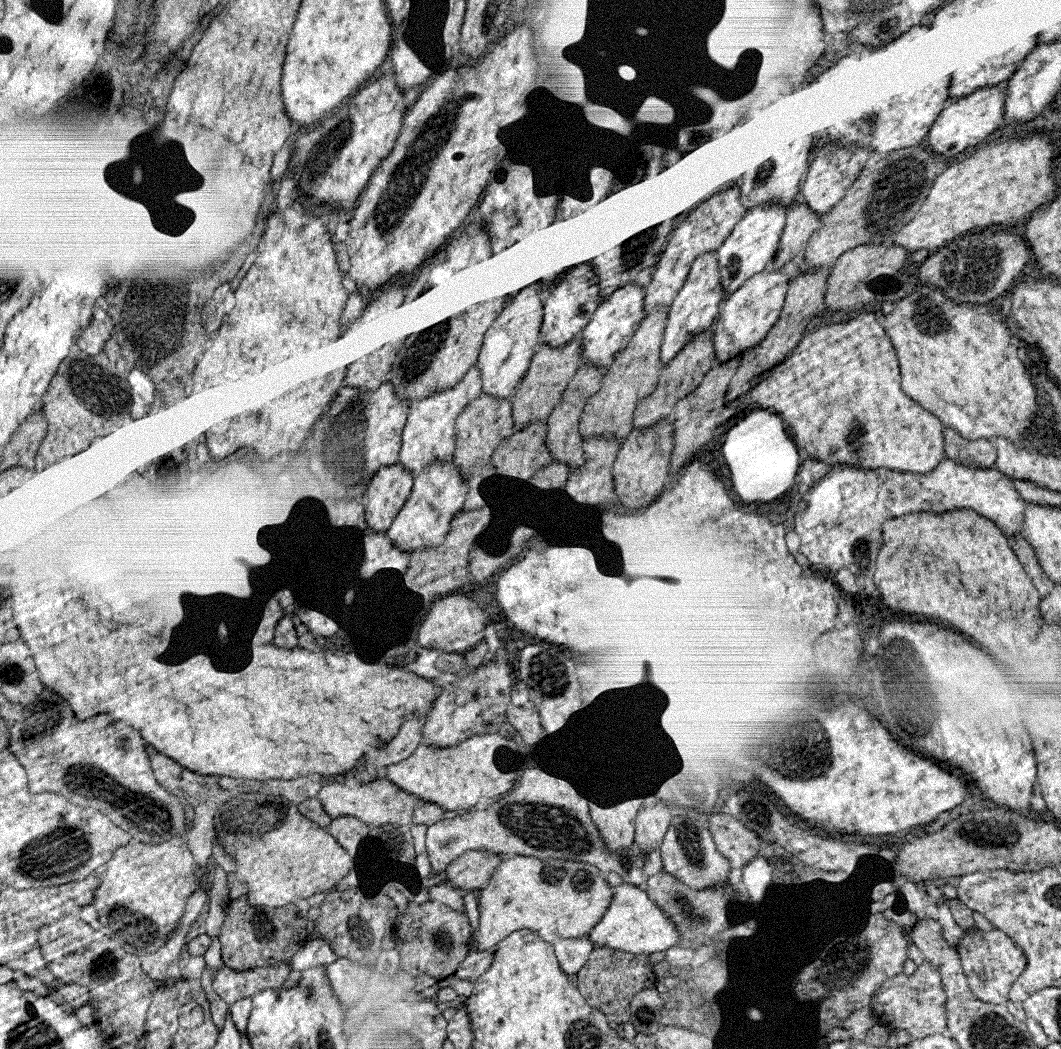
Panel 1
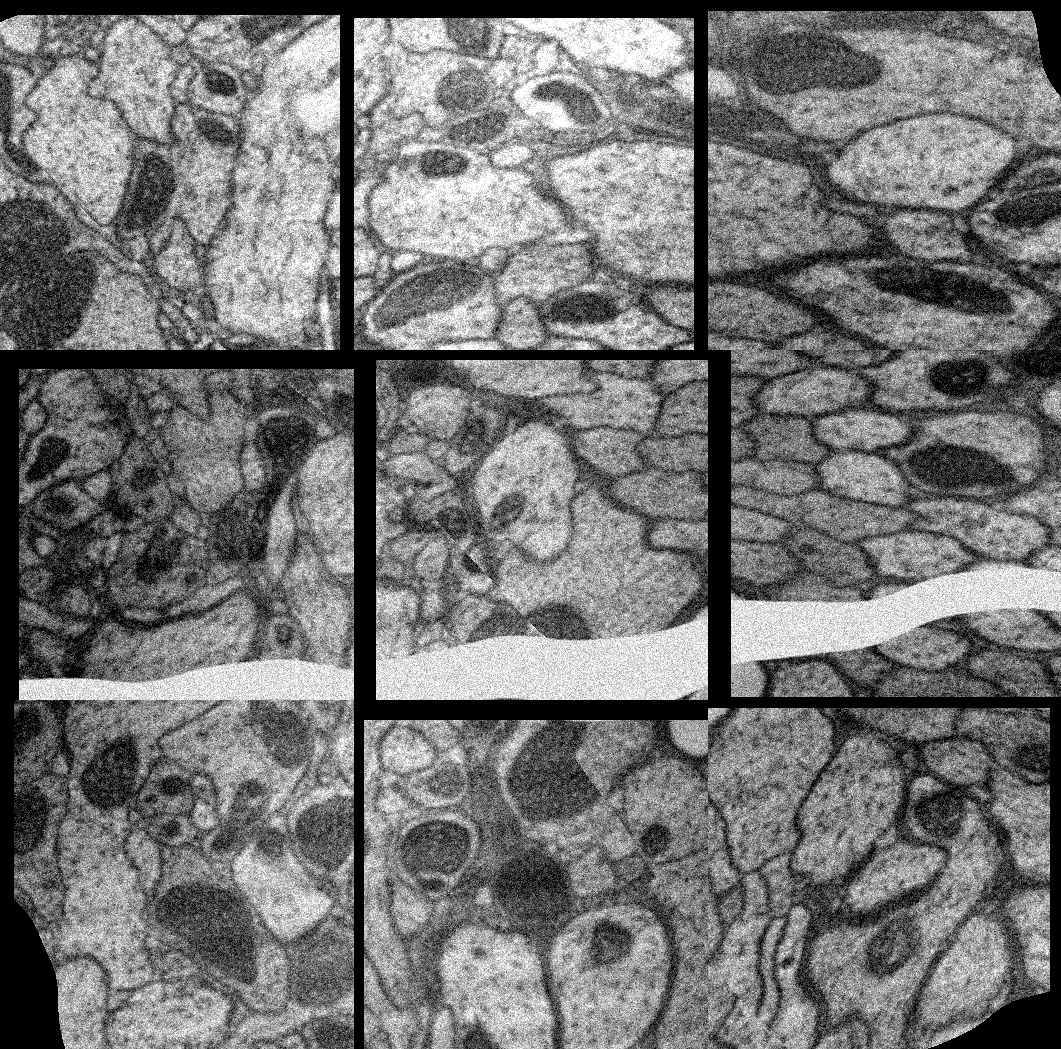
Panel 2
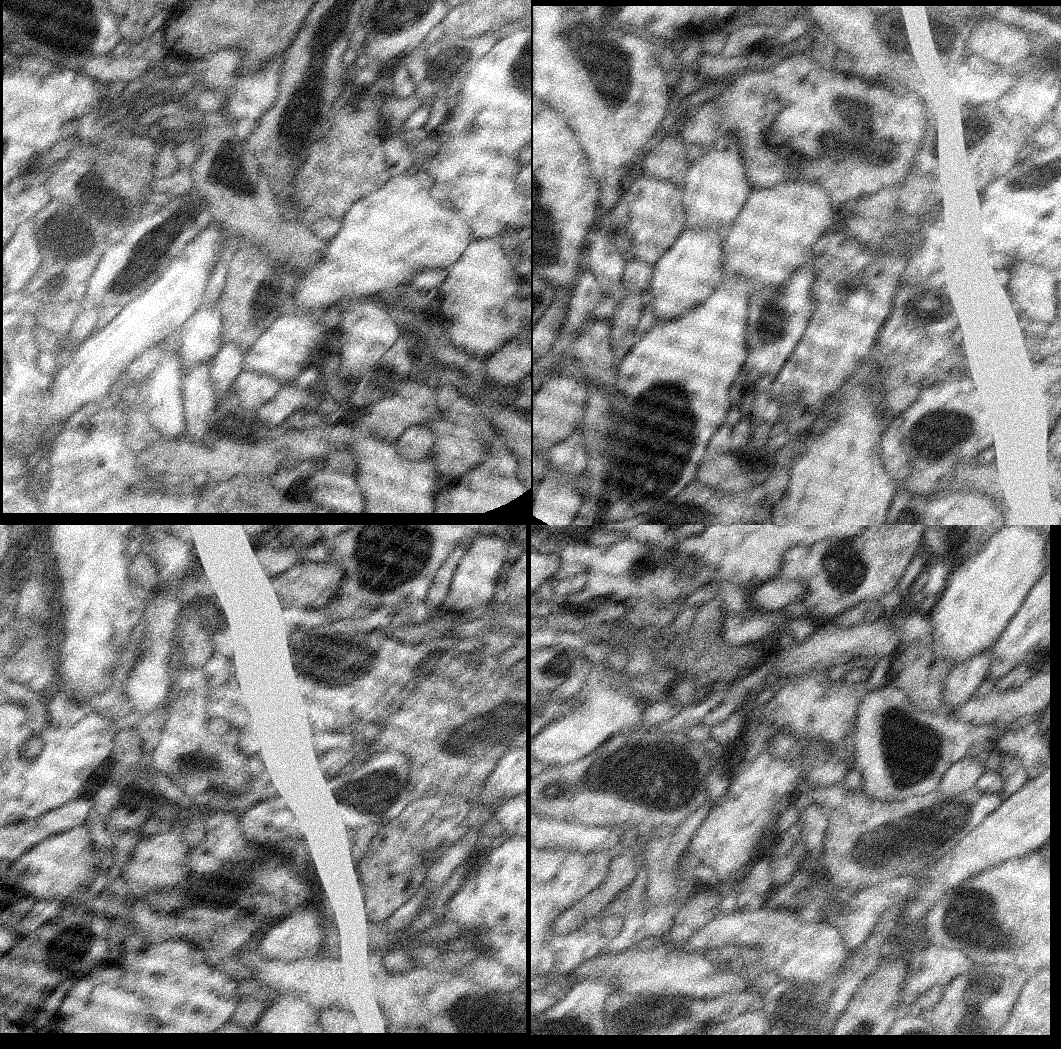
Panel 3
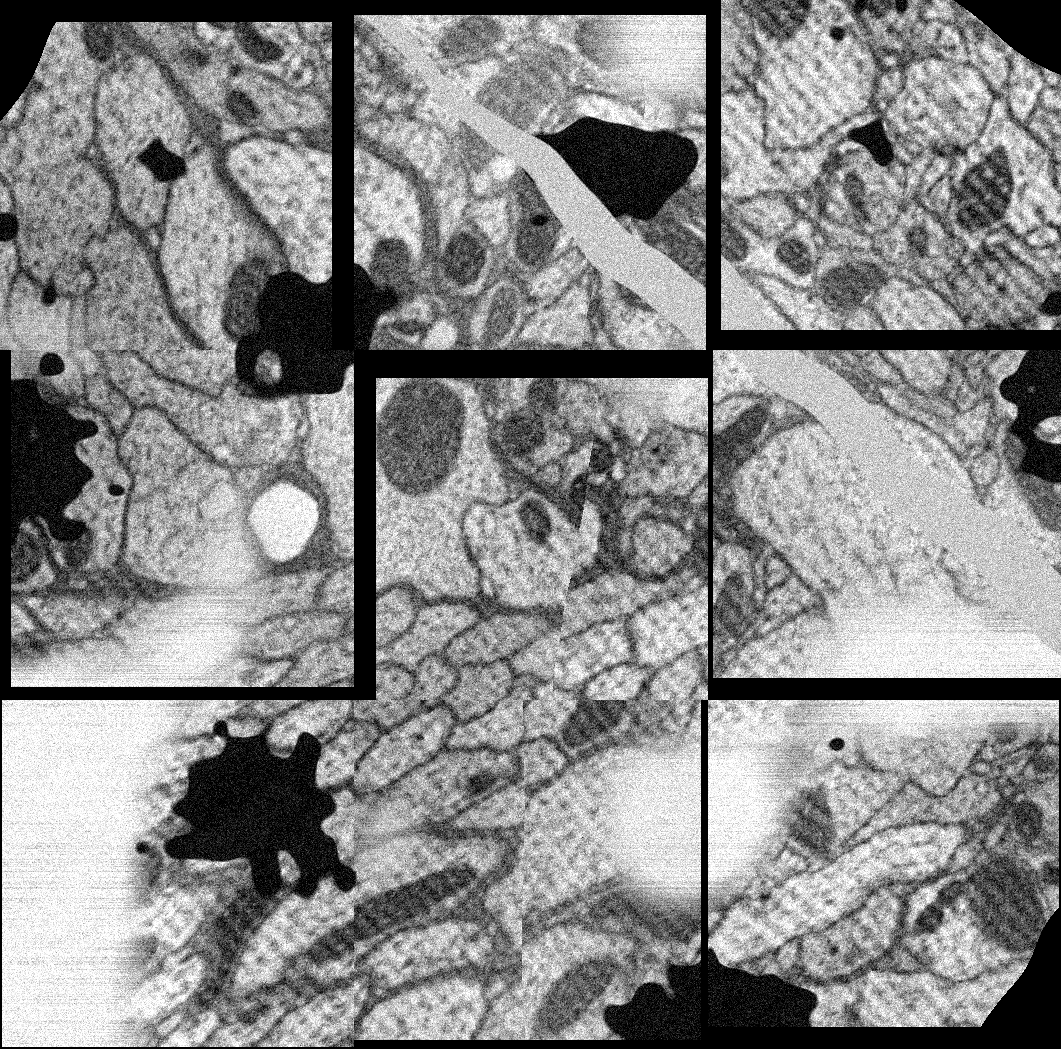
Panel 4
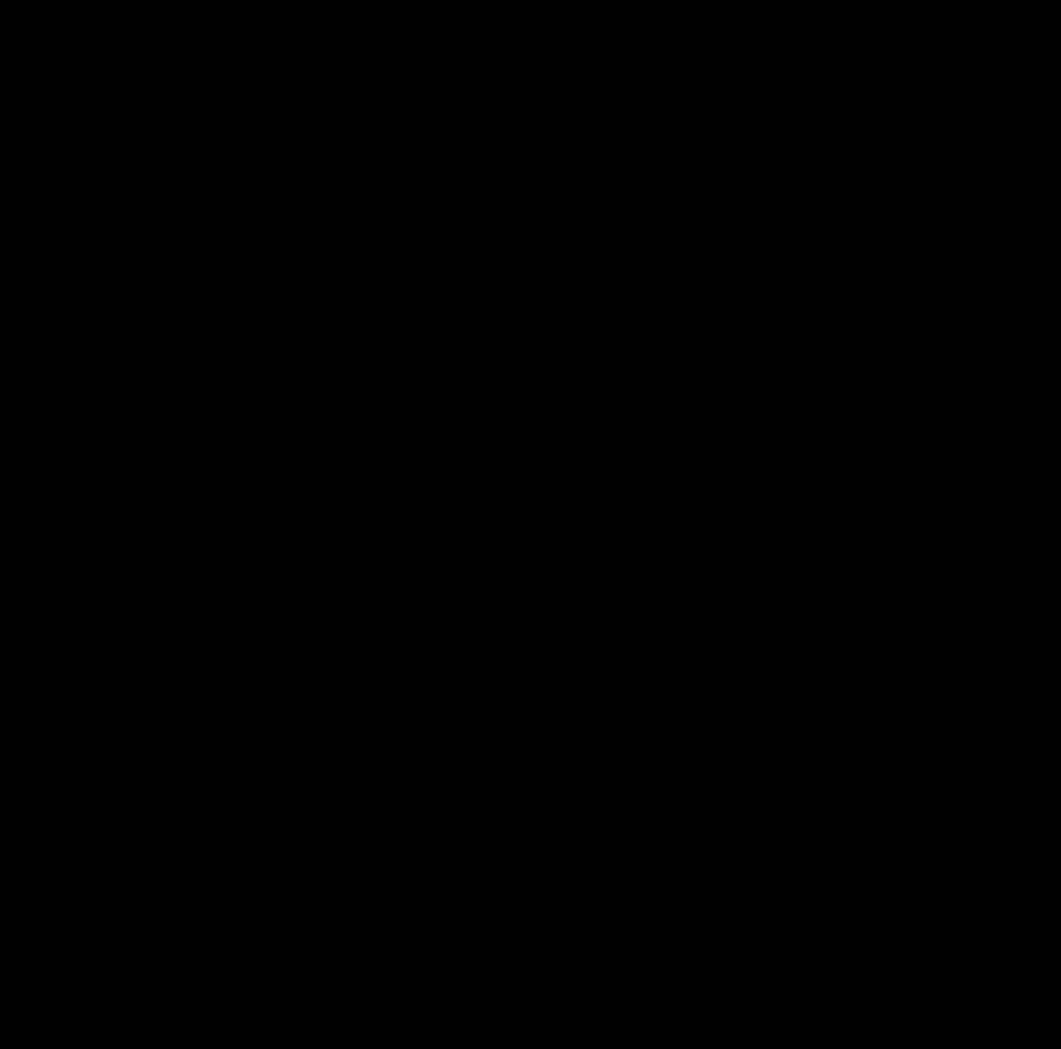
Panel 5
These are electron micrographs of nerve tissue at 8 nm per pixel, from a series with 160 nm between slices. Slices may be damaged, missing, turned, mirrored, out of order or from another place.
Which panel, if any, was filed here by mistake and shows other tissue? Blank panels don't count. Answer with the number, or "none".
3

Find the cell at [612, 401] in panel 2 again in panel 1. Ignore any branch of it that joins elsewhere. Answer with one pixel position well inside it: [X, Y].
[438, 491]

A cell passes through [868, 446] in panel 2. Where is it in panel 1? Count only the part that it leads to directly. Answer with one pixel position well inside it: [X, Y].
[568, 311]

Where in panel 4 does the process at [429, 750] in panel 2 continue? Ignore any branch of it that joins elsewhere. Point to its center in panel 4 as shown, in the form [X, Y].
[570, 321]

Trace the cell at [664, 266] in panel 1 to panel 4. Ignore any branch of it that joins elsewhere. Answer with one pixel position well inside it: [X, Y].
[167, 762]

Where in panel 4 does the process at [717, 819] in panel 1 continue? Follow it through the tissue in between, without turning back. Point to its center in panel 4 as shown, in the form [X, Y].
[490, 216]

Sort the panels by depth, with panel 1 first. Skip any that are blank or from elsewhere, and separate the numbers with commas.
1, 4, 2

